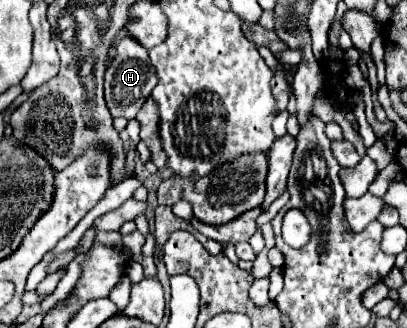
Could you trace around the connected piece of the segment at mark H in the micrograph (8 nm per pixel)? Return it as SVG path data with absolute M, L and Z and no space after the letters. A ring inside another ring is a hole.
M120 36L116 42L116 56L108 62L106 76L104 76L104 100L108 104L108 110L114 118L124 116L124 118L134 118L136 112L142 108L144 100L150 96L154 90L158 78L156 72L150 64L148 52L130 36Z

